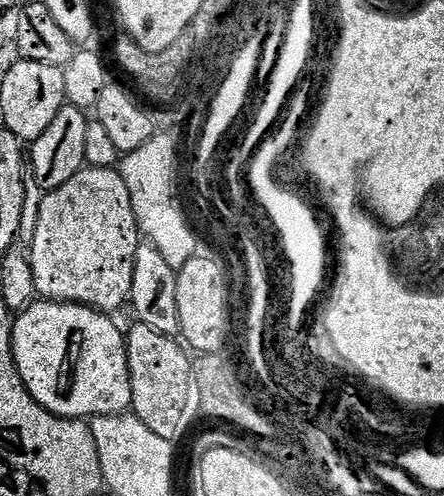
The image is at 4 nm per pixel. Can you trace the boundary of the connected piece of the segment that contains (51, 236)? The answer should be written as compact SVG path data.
M85 167L69 183L61 183L61 187L44 192L41 203L41 215L37 215L37 235L33 235L33 243L29 247L31 266L33 267L33 279L35 280L35 292L40 298L49 301L70 301L72 305L88 305L90 309L100 311L112 311L128 304L133 287L133 259L137 255L137 247L141 244L139 224L133 215L133 203L129 195L129 187L125 187L125 179L118 168L93 169Z

